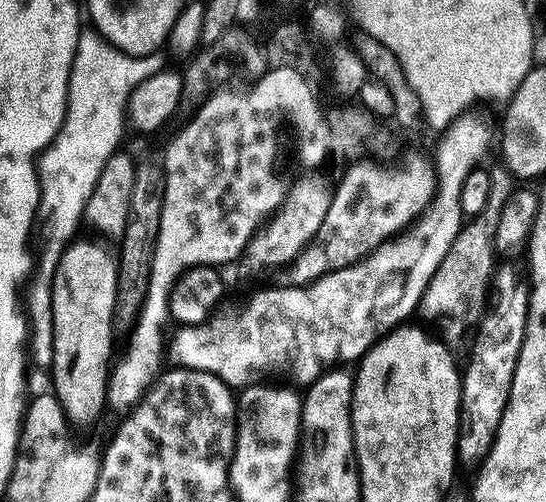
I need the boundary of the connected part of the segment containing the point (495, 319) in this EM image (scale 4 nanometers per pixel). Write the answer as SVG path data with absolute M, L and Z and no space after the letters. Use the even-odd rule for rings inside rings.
M502 265L495 274L495 297L468 351L469 363L463 366L461 376L461 424L457 431L457 456L462 463L480 463L497 439L499 420L511 392L519 348L527 328L529 287L517 286L517 274L511 267Z

